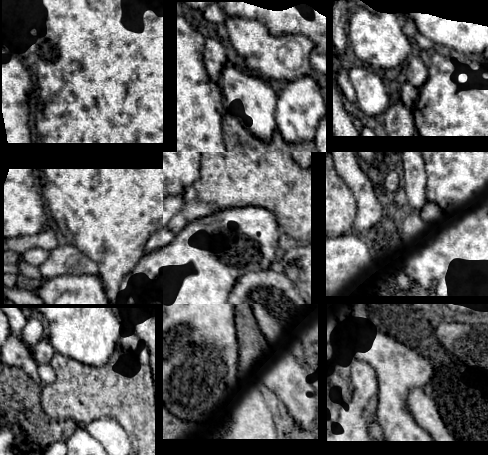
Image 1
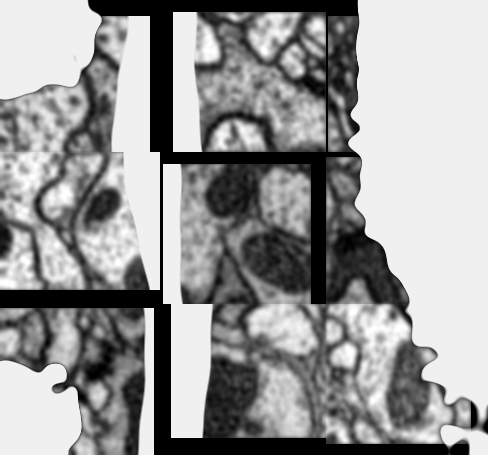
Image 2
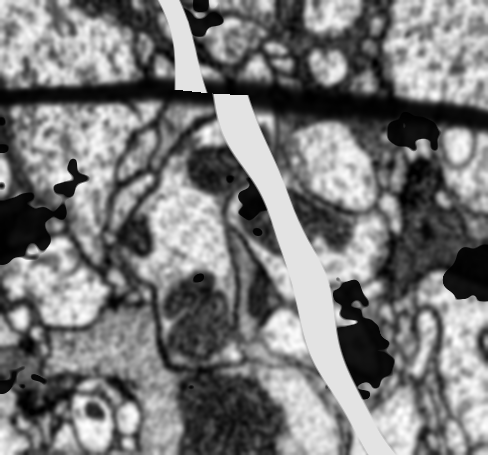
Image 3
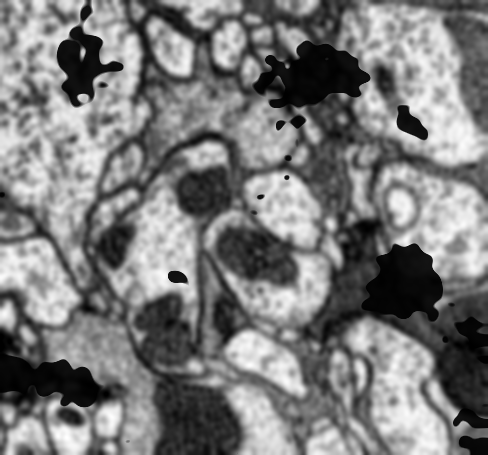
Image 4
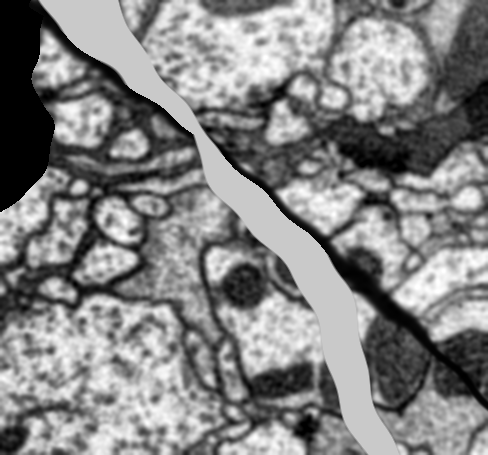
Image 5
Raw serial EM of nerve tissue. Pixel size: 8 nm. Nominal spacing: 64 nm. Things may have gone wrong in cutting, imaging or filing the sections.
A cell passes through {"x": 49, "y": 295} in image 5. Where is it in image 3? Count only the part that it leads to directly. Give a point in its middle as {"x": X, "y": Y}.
{"x": 146, "y": 45}

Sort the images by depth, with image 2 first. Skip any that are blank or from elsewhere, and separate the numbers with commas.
2, 4, 3, 1, 5

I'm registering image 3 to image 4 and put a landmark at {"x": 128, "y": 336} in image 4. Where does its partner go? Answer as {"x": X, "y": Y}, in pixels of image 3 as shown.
{"x": 160, "y": 320}

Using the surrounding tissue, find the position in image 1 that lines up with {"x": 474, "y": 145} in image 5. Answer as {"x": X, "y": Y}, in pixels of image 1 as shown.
{"x": 415, "y": 373}

